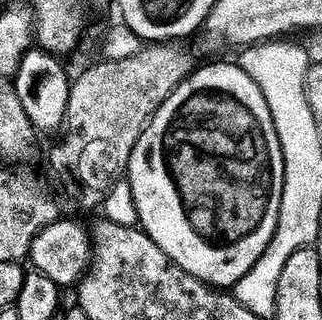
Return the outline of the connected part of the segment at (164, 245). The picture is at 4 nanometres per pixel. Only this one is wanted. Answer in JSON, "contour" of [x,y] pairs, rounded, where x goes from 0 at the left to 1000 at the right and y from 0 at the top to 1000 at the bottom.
{"contour":[[[739,197],[720,203],[652,203],[578,244],[553,275],[528,294],[528,303],[491,338],[475,372],[453,397],[450,422],[422,447],[422,472],[404,500],[398,563],[410,584],[410,622],[422,622],[422,659],[429,663],[429,703],[441,725],[463,734],[472,759],[534,809],[584,859],[621,872],[634,888],[674,897],[689,909],[724,906],[783,834],[820,797],[820,784],[845,759],[857,734],[857,709],[870,684],[870,622],[882,609],[882,472],[870,459],[857,397],[848,391],[845,347],[811,291],[807,272],[773,241]]]}

